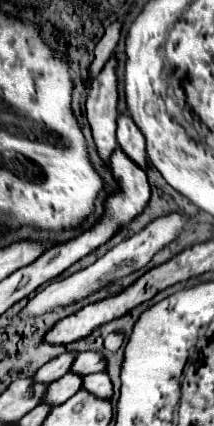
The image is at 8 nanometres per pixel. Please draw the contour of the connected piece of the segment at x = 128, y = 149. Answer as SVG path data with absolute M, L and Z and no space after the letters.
M128 114L118 116L118 146L120 150L142 170L146 170L146 146L144 136L138 132L136 124Z

